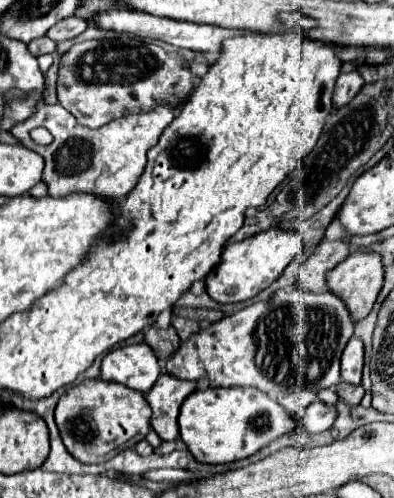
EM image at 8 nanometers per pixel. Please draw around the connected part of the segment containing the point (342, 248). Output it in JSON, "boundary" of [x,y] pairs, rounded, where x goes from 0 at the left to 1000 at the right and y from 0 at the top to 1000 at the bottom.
{"boundary":[[[822,478],[802,506],[761,534],[756,566],[746,570],[766,586],[797,586],[817,590],[827,586],[827,546],[838,538],[853,538],[878,514],[888,514],[893,498],[873,482],[832,482]]]}

